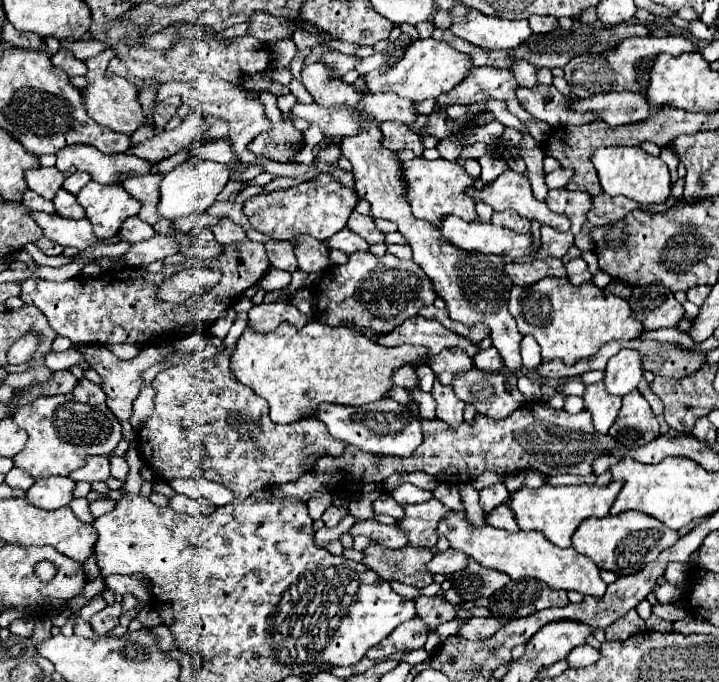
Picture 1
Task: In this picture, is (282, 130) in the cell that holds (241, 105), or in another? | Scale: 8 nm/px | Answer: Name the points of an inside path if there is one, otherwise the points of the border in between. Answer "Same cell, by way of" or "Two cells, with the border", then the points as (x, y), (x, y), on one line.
Two cells, with the border (258, 94), (265, 105), (265, 112), (268, 114), (268, 121), (271, 122), (271, 129), (260, 133), (250, 143)

